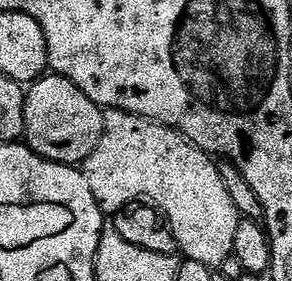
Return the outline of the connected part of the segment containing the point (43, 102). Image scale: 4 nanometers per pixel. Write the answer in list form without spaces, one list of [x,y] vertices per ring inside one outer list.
[[[43,75],[25,90],[25,144],[36,155],[61,165],[81,166],[96,151],[106,130],[106,115],[101,105],[92,103],[76,83],[67,77]]]

